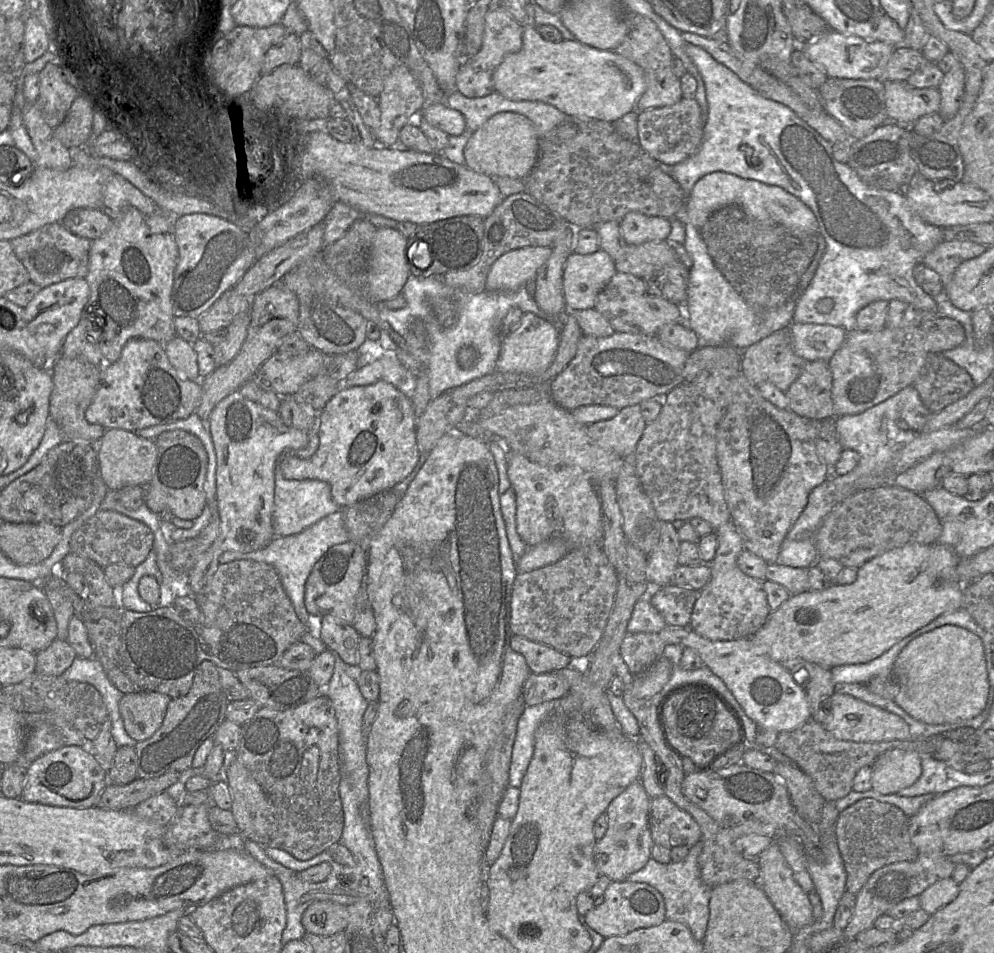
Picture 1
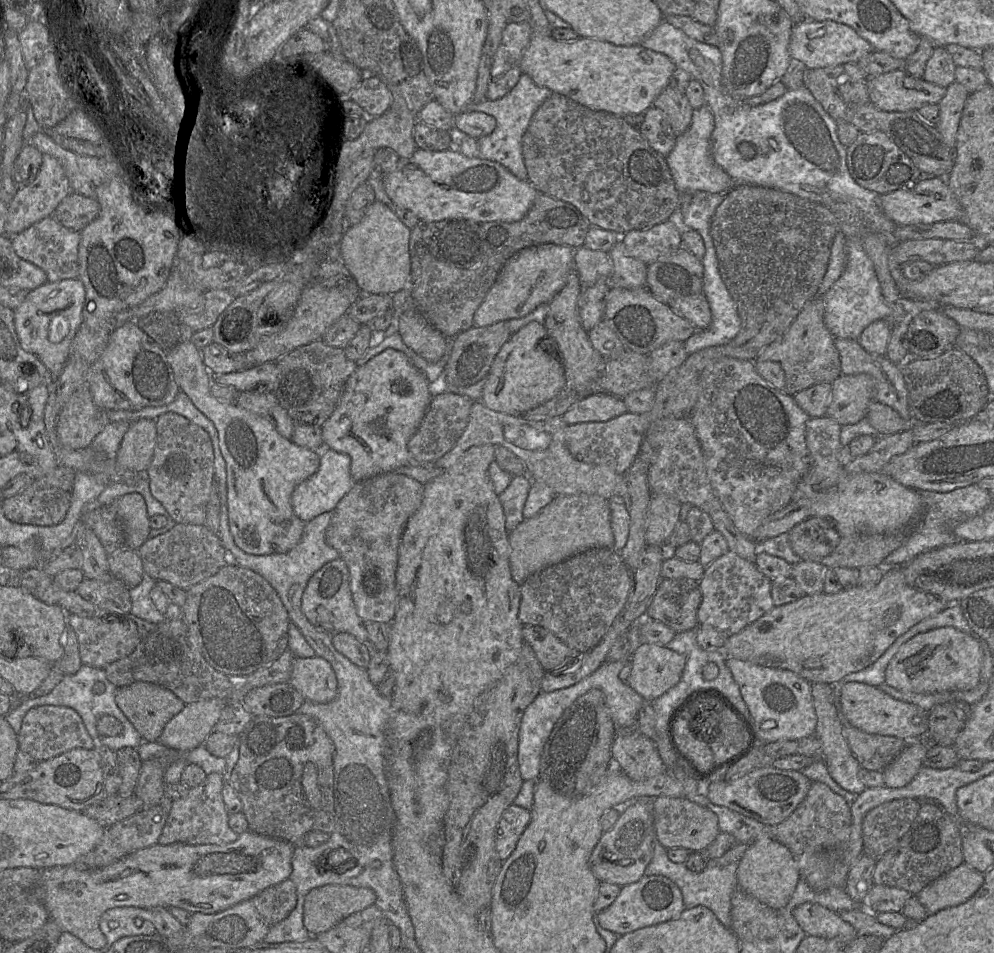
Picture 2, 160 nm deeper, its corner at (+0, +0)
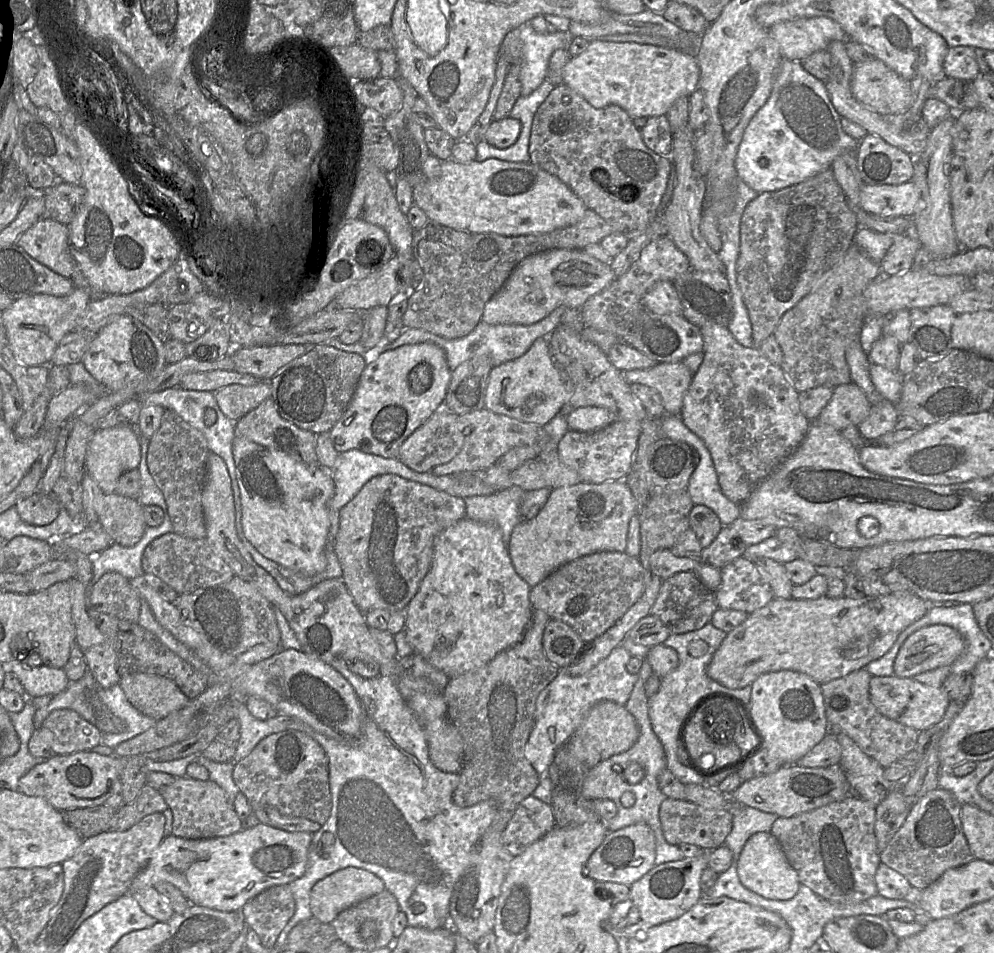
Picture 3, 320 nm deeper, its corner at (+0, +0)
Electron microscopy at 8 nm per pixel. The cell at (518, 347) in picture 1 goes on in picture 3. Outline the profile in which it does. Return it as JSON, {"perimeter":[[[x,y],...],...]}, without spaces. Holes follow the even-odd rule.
{"perimeter":[[[538,338],[521,357],[493,366],[489,372],[484,408],[519,421],[545,426],[560,411],[572,394],[573,385],[568,376],[559,371],[549,358],[547,338]]]}

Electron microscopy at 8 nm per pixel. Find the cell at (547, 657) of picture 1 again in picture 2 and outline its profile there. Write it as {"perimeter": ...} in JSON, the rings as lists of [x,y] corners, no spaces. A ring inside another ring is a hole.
{"perimeter":[[[537,625],[523,626],[522,637],[523,642],[532,647],[546,672],[571,665],[572,661],[577,662],[581,659],[582,653],[568,647],[544,627]]]}

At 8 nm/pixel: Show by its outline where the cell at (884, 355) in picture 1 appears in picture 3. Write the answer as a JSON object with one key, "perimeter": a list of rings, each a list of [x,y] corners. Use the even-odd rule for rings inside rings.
{"perimeter":[[[852,381],[833,389],[831,399],[817,421],[842,431],[863,422],[870,413],[871,405],[864,391]]]}

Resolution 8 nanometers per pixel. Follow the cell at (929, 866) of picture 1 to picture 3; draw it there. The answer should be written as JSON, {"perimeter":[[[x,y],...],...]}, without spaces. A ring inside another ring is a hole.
{"perimeter":[[[937,787],[926,793],[880,853],[881,863],[903,875],[912,887],[924,890],[946,870],[974,860],[962,829],[962,806],[947,790]]]}

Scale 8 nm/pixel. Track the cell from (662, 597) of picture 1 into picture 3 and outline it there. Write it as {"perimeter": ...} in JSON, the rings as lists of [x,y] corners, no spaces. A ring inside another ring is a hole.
{"perimeter":[[[686,571],[662,581],[650,613],[657,616],[671,634],[682,634],[698,630],[708,624],[718,608],[714,592],[703,584],[696,571]]]}

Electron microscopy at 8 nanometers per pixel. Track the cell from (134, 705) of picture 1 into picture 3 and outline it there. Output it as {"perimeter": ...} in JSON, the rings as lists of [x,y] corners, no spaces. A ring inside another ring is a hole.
{"perimeter":[[[126,674],[121,676],[118,685],[133,707],[156,721],[181,710],[190,702],[173,680],[159,675]]]}

